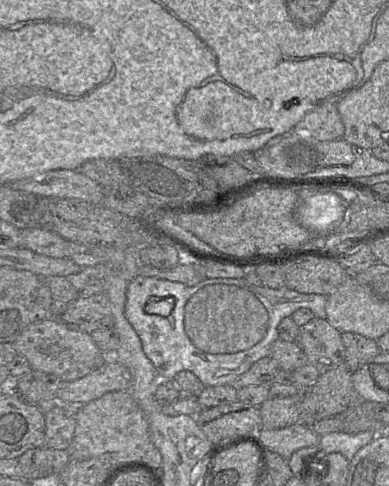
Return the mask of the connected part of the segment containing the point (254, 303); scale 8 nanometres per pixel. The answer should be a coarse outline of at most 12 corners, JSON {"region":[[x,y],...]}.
{"region":[[137,276],[125,316],[160,381],[236,384],[325,295]]}

